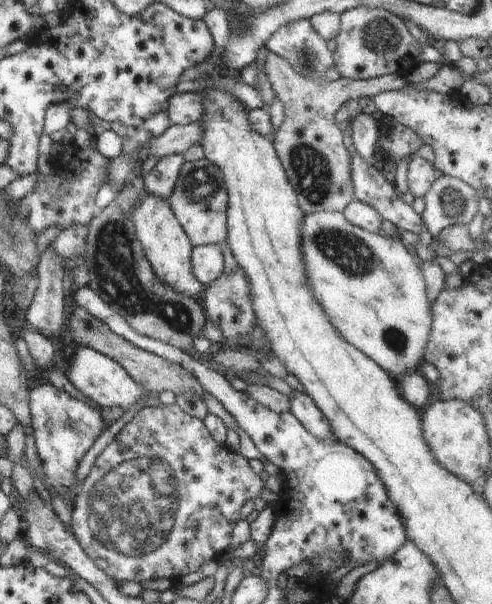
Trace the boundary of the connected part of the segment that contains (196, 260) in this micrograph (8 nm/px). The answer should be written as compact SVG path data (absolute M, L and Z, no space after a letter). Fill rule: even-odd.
M196 245L191 252L194 276L205 286L216 280L224 270L221 245Z

